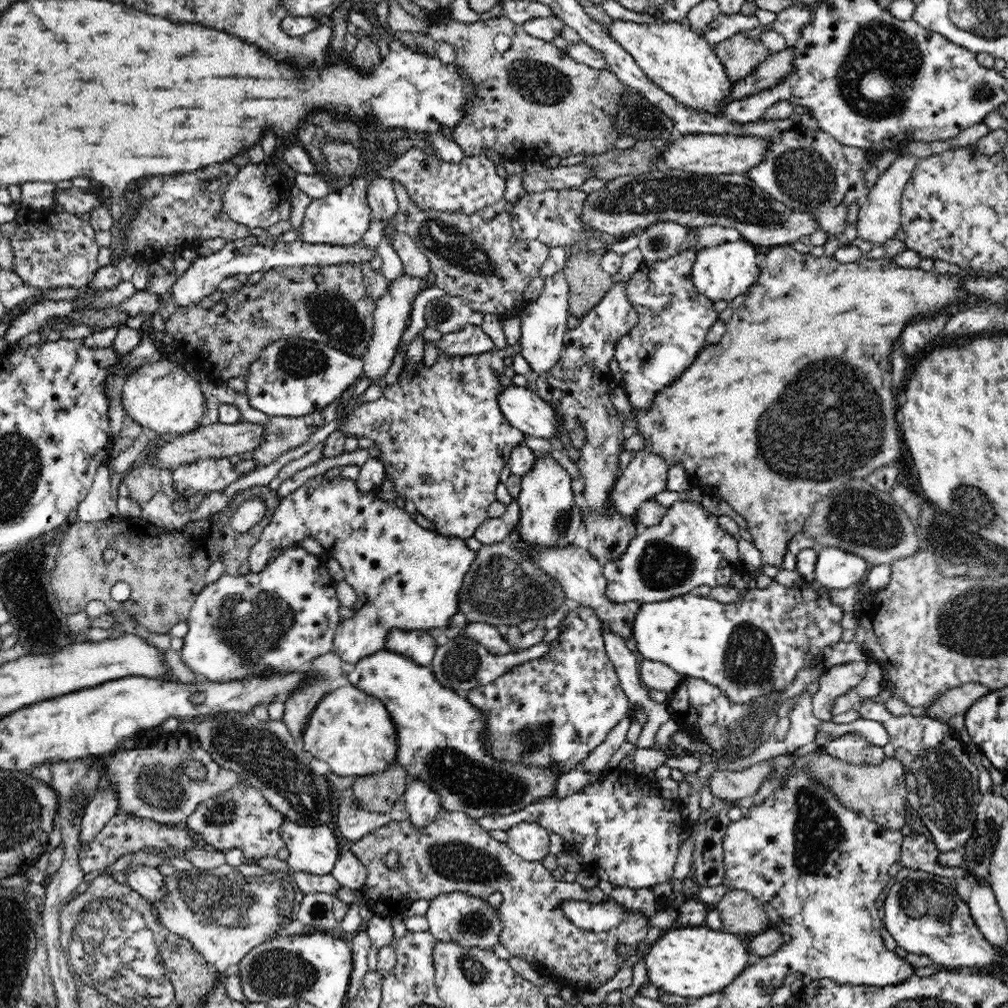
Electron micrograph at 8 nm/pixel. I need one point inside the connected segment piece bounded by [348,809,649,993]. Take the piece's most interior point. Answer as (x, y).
(454, 853)

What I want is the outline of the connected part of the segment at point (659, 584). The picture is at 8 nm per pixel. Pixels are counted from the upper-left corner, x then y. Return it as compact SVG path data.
M676 501L667 508L660 524L650 527L641 527L638 536L628 546L625 554L618 560L609 561L604 566L606 577L606 597L610 601L642 601L644 603L662 602L683 594L695 592L698 586L726 586L730 578L740 570L738 539L724 531L718 525L717 516L706 511L701 503L692 501Z

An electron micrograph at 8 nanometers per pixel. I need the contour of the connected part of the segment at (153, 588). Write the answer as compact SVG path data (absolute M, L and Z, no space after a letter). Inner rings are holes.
M253 486L241 491L236 495L236 500L232 502L232 506L236 508L238 504L252 497L260 497L266 501L266 516L252 526L245 533L235 532L231 528L230 506L224 510L214 514L210 514L209 518L202 518L199 521L186 522L180 528L167 530L146 521L140 517L122 517L120 514L113 516L111 519L98 522L82 522L76 520L72 525L66 528L62 540L58 546L56 554L56 568L52 570L52 589L56 593L56 599L60 603L60 609L69 616L76 616L85 610L87 603L96 600L103 602L110 614L128 613L134 622L138 625L150 629L150 633L156 635L164 635L170 633L170 629L179 622L185 622L190 619L193 605L198 596L198 592L207 584L205 581L205 572L212 562L221 560L225 566L225 573L230 576L244 576L250 574L250 565L248 564L248 556L252 552L252 546L257 544L262 537L264 528L270 524L274 510L280 504L282 497L278 496L275 490L269 487ZM106 548L114 548L116 550L115 558L109 563L104 563L102 552ZM116 582L126 582L130 586L130 596L124 602L118 602L112 599L110 588Z

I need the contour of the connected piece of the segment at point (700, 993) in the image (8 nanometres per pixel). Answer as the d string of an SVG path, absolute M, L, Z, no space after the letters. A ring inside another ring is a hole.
M673 926L663 931L645 956L648 982L670 994L694 999L725 990L752 963L753 954L734 933L703 926Z

